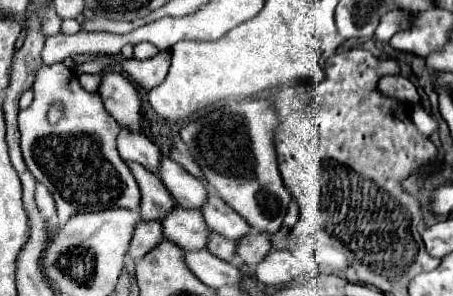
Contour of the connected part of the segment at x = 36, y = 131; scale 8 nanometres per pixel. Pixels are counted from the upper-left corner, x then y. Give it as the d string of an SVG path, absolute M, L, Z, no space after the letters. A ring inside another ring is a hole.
M60 62L42 66L32 90L34 102L18 114L20 148L28 170L52 192L60 226L64 226L74 214L82 212L100 212L108 208L138 210L142 196L138 182L116 150L120 126L106 112L100 94L86 92L80 86L78 76ZM54 100L66 106L66 116L58 124L46 120L48 104Z

